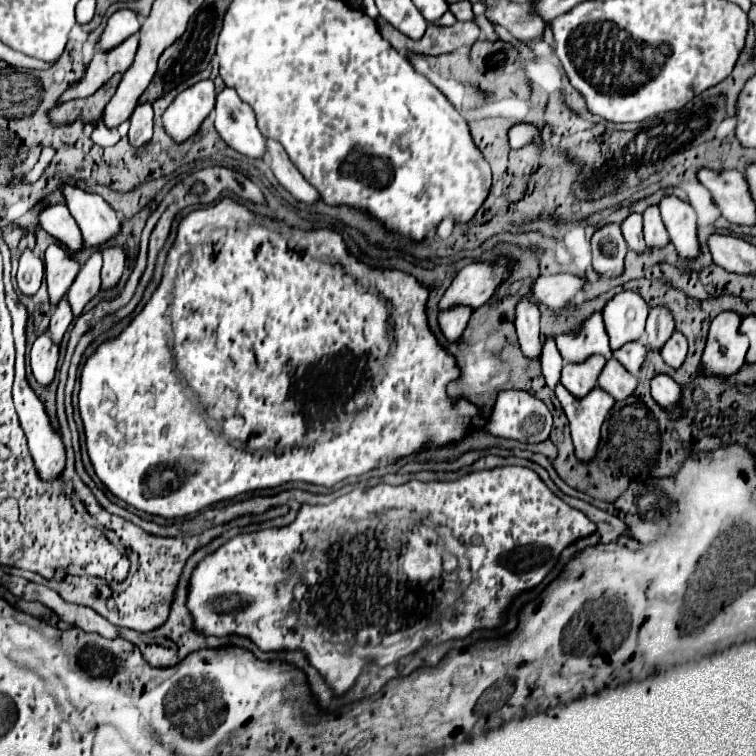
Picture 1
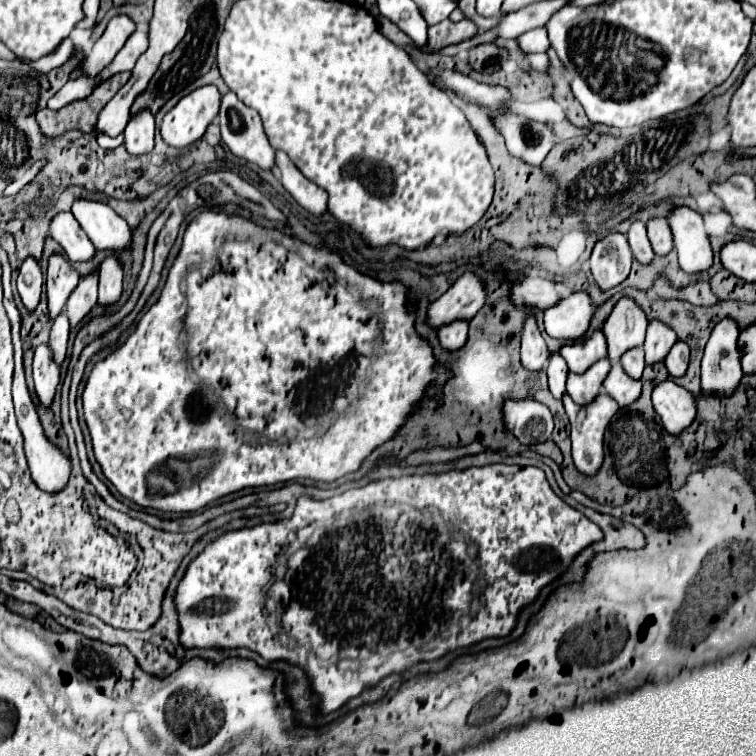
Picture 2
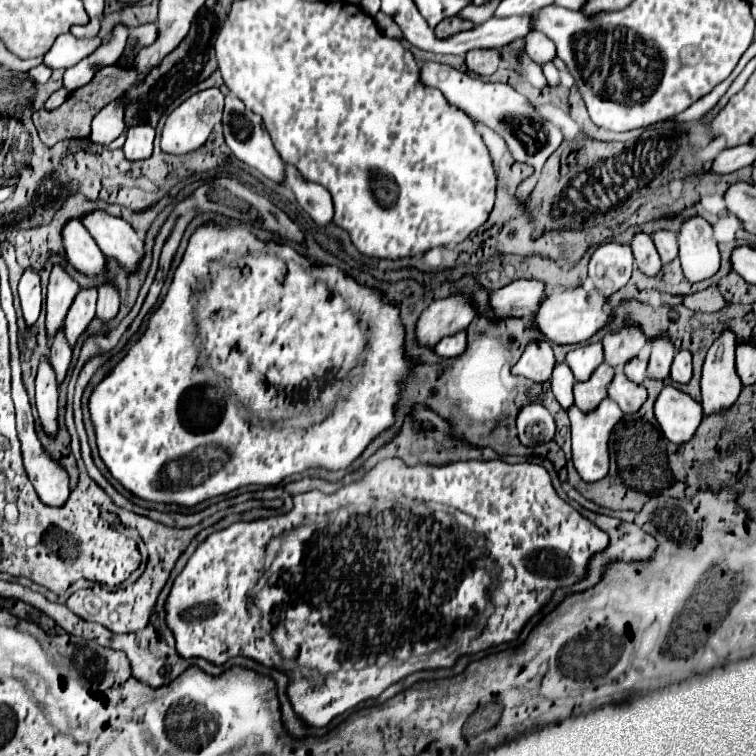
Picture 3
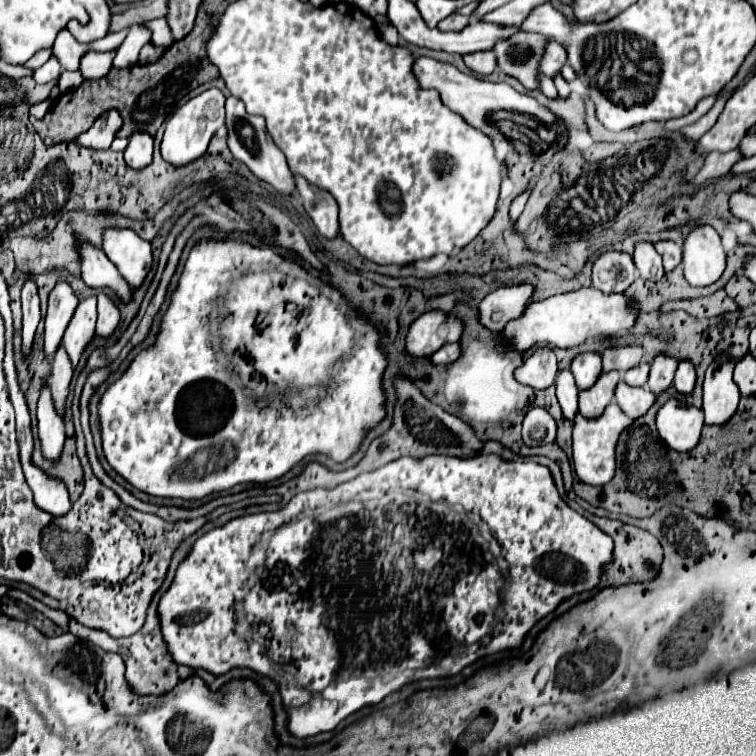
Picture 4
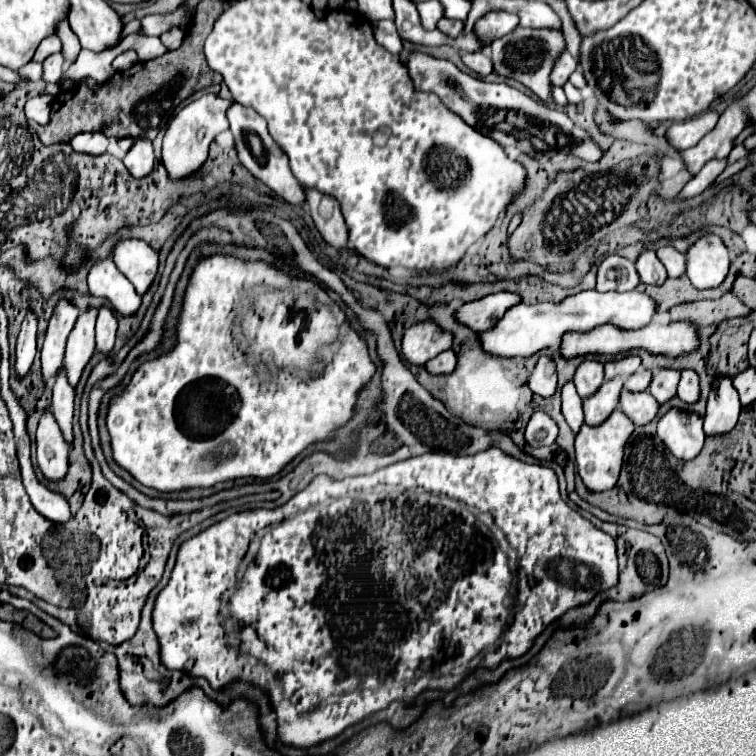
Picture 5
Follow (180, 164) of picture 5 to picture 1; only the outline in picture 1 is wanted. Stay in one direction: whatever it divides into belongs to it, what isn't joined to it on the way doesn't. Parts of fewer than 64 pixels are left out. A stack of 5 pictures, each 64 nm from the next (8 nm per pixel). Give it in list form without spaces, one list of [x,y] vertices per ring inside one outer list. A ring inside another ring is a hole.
[[[200,80],[192,88],[180,92],[162,114],[162,124],[176,142],[194,136],[202,120],[212,112],[216,102],[216,88],[212,80]]]

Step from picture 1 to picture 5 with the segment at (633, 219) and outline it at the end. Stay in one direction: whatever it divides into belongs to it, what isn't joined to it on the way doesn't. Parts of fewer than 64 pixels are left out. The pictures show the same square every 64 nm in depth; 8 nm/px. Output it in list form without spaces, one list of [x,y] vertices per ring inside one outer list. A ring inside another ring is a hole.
[[[644,250],[638,260],[636,260],[636,270],[640,274],[640,280],[644,284],[664,284],[664,280],[668,278],[666,268],[662,266],[662,262],[658,260],[658,256],[652,250]]]

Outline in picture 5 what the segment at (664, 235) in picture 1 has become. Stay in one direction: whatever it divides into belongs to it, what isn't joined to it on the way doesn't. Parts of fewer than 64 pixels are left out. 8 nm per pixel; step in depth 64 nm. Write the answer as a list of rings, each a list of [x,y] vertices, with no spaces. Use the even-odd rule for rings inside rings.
[[[664,246],[656,250],[660,262],[664,264],[668,276],[680,276],[684,274],[684,266],[686,266],[686,256],[682,252],[678,252],[674,246]]]

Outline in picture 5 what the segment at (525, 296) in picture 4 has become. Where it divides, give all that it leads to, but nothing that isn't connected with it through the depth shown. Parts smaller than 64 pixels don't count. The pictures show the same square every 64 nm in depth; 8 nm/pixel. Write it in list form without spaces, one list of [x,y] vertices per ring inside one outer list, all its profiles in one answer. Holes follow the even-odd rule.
[[[496,292],[488,294],[480,300],[466,302],[456,308],[456,318],[462,324],[468,324],[468,328],[476,332],[484,332],[488,328],[494,328],[496,322],[508,312],[508,308],[520,304],[522,298],[520,294],[514,292]]]

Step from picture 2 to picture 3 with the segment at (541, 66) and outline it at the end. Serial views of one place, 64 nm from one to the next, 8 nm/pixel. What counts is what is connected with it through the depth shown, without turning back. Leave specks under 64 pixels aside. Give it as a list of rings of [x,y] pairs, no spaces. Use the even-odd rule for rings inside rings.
[[[552,62],[546,63],[541,69],[551,87],[556,87],[560,84],[558,70]]]

